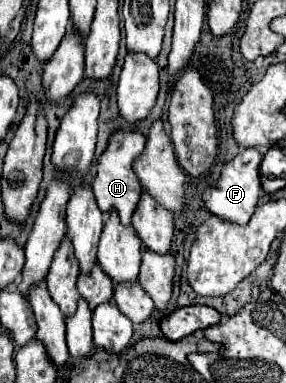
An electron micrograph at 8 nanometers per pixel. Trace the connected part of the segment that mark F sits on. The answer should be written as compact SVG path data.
M246 148L244 152L236 154L230 162L226 162L222 172L220 172L220 178L202 192L202 206L204 206L204 210L208 210L210 214L218 216L224 222L246 224L250 220L250 216L254 214L258 196L262 192L260 172L258 172L260 160L262 160L262 154L256 148Z

